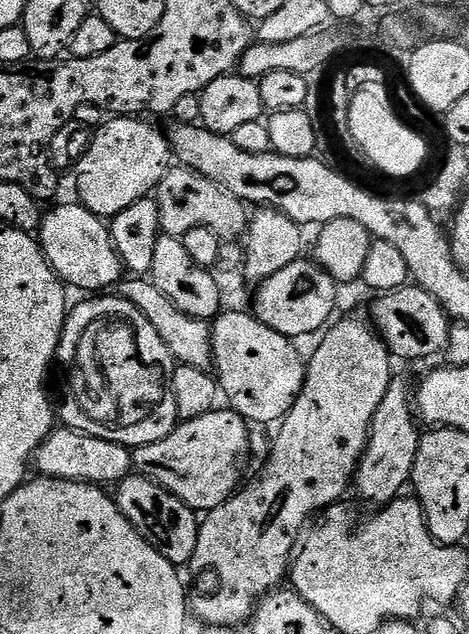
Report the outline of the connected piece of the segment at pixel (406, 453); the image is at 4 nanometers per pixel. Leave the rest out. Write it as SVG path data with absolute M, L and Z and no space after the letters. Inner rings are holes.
M400 374L393 375L386 390L386 398L382 398L382 406L378 406L374 414L372 426L368 429L368 445L356 468L354 481L354 492L356 488L357 494L368 504L390 504L403 493L400 491L404 487L409 487L422 435L422 428L414 411L413 396L413 381L408 381Z

